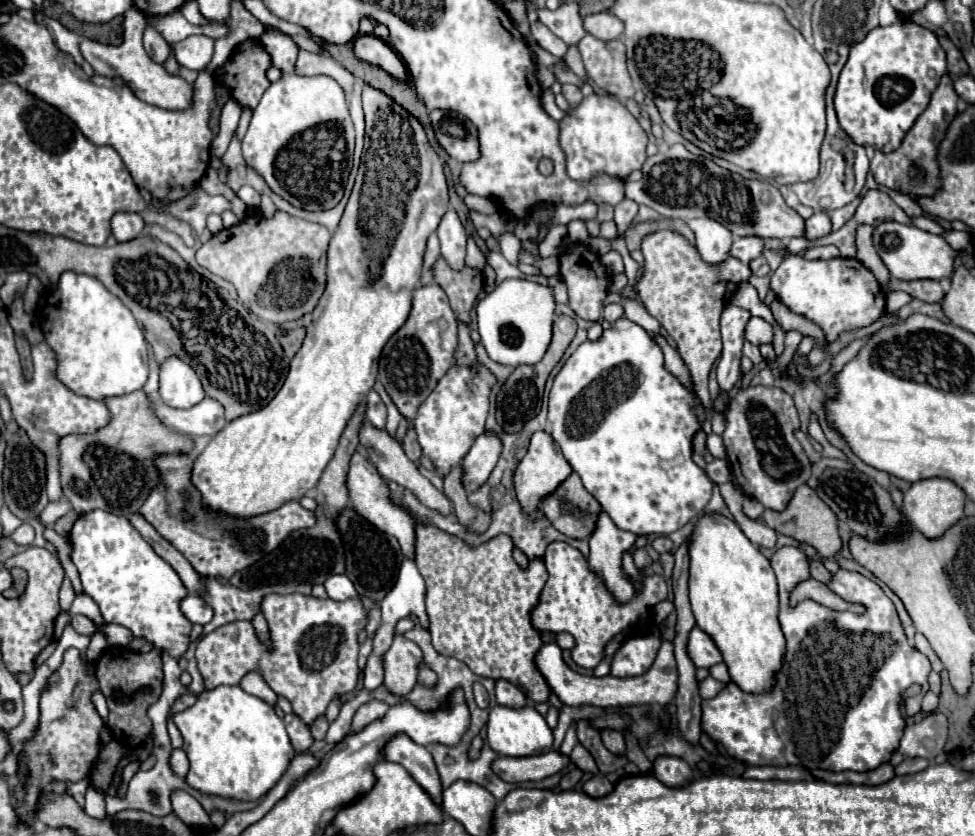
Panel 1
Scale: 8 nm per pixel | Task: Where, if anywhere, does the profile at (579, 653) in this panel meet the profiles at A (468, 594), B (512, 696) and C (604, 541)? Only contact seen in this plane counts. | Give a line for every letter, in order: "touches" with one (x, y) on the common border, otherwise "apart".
A: touches (539, 598)
B: apart
C: touches (606, 586)

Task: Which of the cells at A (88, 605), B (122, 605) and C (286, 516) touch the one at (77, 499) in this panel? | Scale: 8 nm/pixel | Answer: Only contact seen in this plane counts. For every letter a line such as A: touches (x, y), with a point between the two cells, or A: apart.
A: apart
B: touches (104, 510)
C: touches (158, 470)

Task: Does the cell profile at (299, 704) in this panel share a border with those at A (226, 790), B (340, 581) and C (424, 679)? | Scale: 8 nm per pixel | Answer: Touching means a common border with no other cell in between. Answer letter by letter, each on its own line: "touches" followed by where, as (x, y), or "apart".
A: touches (220, 686)
B: touches (342, 600)
C: apart

